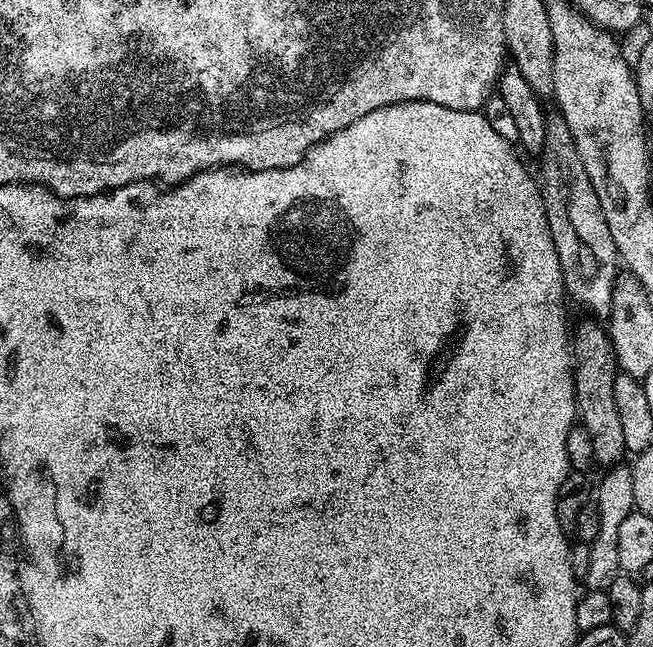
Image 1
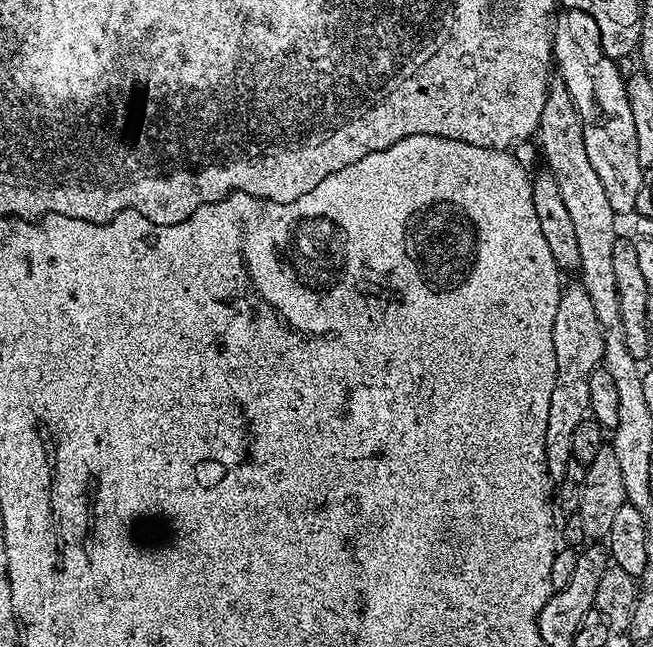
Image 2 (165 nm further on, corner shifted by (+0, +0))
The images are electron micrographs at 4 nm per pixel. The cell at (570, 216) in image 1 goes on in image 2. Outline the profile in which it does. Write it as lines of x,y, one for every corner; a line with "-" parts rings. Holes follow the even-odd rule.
576,282
563,289
558,302
558,314
554,314
554,391
550,393
550,414
546,421
546,466
549,477
560,481
566,474
566,466
572,461
572,439
578,422
589,415
590,374
601,367
604,359
604,339
598,322
594,302
584,289
583,283

